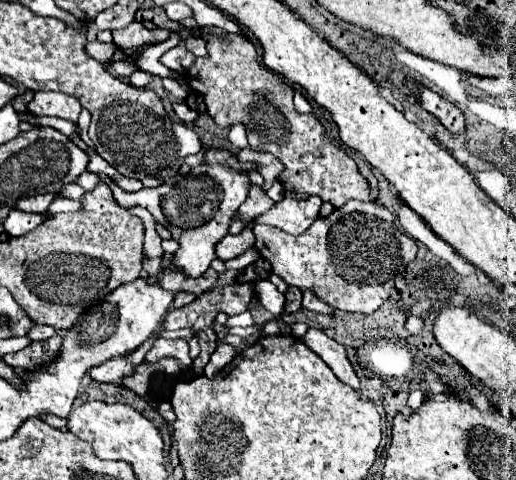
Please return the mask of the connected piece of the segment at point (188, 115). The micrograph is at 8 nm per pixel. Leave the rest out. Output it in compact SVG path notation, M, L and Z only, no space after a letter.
M176 102L176 104L174 104L174 112L176 112L178 118L180 118L182 122L186 122L186 124L188 124L188 122L194 122L194 120L198 118L198 112L196 112L196 110L190 110L184 102Z

